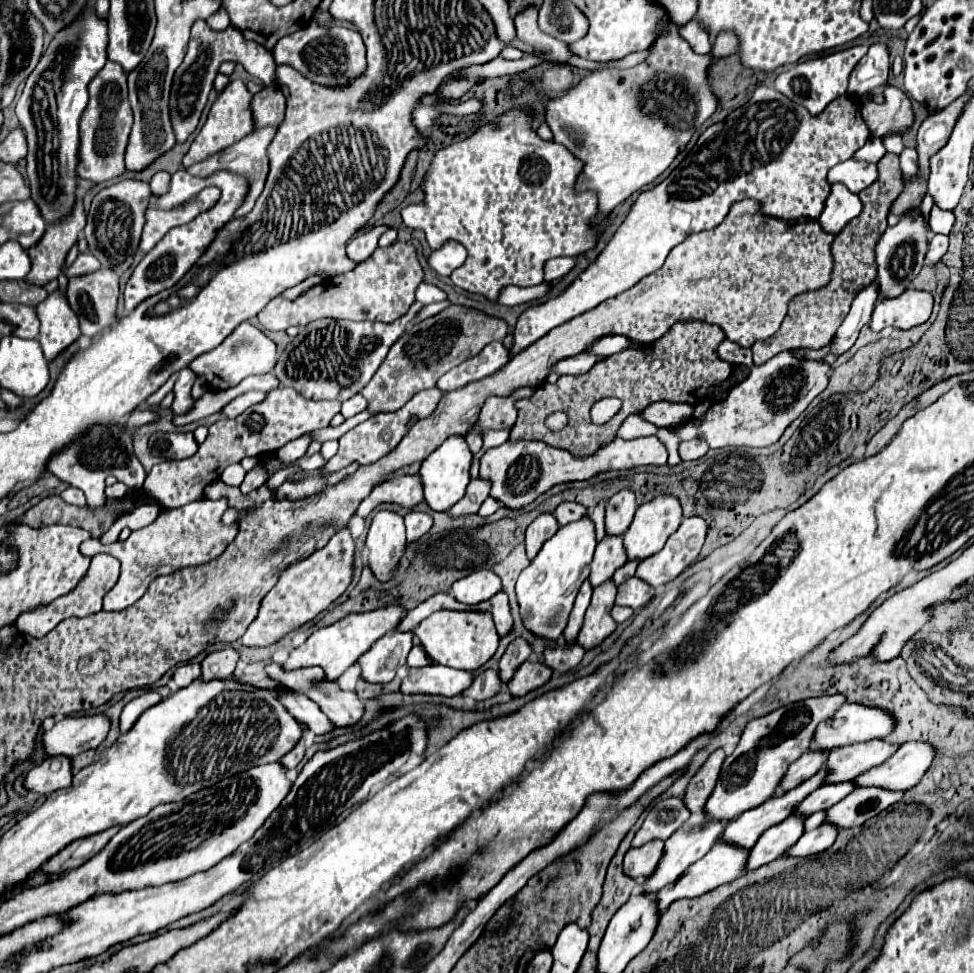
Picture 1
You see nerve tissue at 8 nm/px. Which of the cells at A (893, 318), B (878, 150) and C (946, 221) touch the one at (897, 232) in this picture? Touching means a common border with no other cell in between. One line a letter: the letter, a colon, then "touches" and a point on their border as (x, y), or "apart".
A: touches (894, 296)
B: apart
C: touches (929, 226)

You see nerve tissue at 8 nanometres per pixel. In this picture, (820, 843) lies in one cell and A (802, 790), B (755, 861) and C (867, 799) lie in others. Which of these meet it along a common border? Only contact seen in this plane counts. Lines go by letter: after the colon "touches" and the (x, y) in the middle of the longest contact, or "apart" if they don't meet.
A: apart
B: touches (795, 843)
C: touches (833, 823)

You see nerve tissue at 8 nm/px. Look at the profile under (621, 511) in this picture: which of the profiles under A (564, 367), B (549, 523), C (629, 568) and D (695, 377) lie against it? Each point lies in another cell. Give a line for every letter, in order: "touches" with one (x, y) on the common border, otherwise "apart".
A: apart
B: apart
C: apart
D: apart

